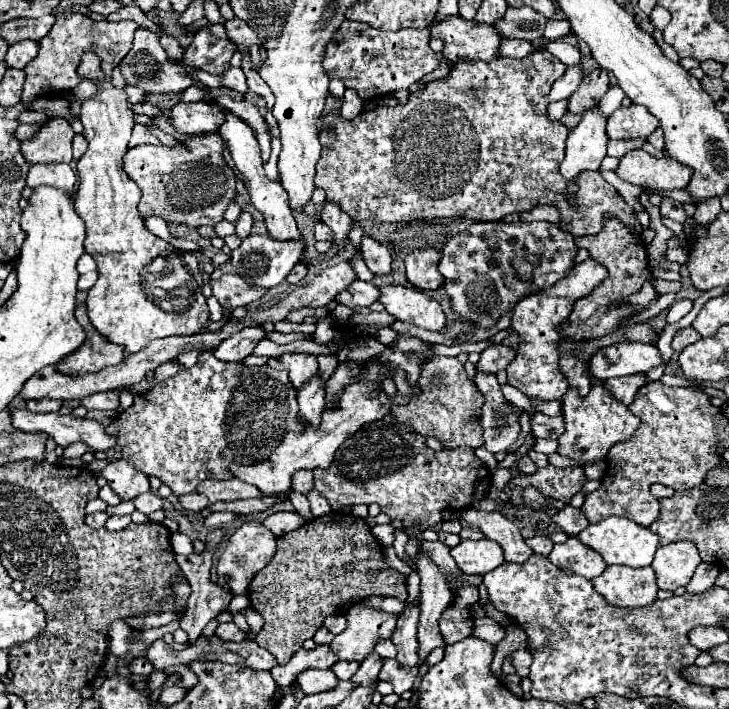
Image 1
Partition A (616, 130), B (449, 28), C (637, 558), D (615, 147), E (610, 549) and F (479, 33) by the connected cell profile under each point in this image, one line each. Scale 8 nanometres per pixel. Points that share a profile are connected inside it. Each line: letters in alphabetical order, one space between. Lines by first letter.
A
B F
C E
D

